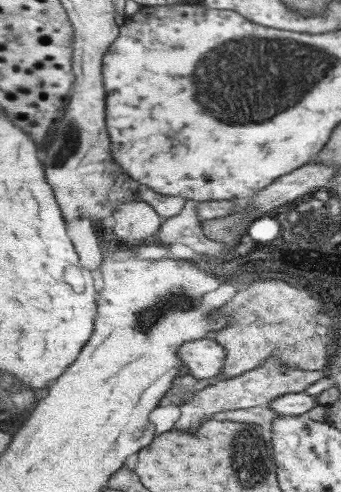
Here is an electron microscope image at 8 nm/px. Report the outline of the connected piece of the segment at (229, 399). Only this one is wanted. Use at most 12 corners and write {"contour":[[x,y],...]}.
{"contour":[[286,368],[258,369],[193,391],[172,429],[196,433],[204,416],[266,406],[325,376]]}

